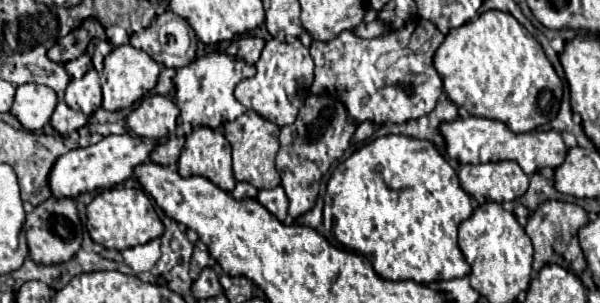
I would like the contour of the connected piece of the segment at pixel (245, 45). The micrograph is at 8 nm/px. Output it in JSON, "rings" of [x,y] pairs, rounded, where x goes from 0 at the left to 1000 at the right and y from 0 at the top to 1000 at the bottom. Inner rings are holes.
{"rings":[[[403,119],[397,132],[390,132],[380,158],[377,158],[377,178],[380,185],[390,185],[410,211],[423,211],[430,198],[430,178],[437,172],[437,152],[440,152],[440,132],[437,125],[427,125],[427,119]]]}

